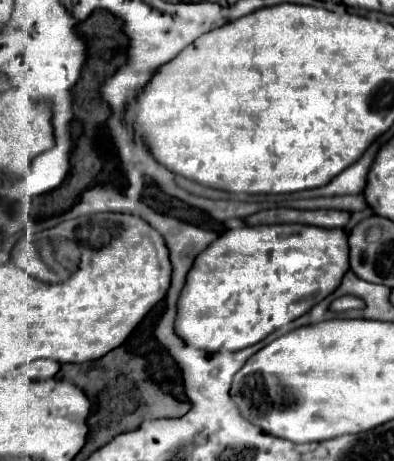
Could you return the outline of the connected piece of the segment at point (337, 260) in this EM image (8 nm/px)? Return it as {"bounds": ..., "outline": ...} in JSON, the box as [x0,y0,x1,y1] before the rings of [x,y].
{"bounds":[175,225,347,353],"outline":[[[303,225],[231,229],[193,261],[177,301],[175,333],[187,347],[209,353],[251,347],[333,293],[347,269],[345,231]]]}

